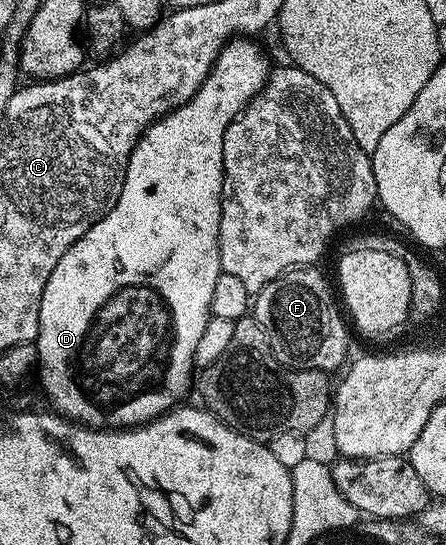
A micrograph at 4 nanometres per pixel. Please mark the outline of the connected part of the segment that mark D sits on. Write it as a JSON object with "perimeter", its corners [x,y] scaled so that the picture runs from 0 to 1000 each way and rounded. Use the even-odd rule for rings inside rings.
{"perimeter":[[[534,66],[502,84],[446,169],[419,183],[381,209],[368,209],[354,224],[343,224],[325,237],[316,255],[294,279],[294,294],[285,301],[280,343],[249,389],[211,411],[150,462],[141,462],[141,477],[123,484],[123,499],[114,499],[114,514],[105,514],[105,528],[96,528],[96,550],[87,558],[87,609],[83,611],[83,672],[92,679],[92,708],[110,728],[121,754],[141,767],[159,767],[168,774],[211,785],[296,785],[341,774],[359,760],[370,760],[390,745],[404,745],[424,723],[424,706],[437,701],[439,640],[455,606],[471,587],[473,534],[482,528],[482,514],[496,505],[496,472],[491,470],[491,404],[496,402],[496,347],[504,336],[500,308],[500,250],[534,209],[576,178],[594,160],[603,143],[608,116],[594,108],[594,92],[558,66]]]}

